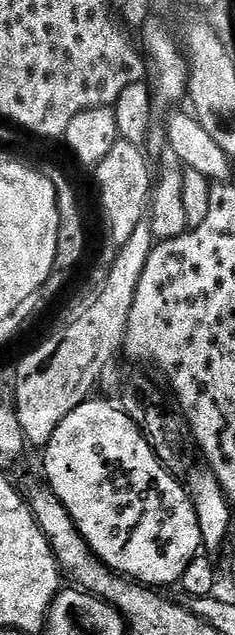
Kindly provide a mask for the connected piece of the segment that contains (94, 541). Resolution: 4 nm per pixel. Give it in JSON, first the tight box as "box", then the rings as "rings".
{"box":[42,397,203,589],"rings":[[[96,397],[87,398],[61,421],[61,425],[53,433],[53,437],[47,443],[42,455],[43,471],[47,474],[45,476],[47,486],[51,488],[52,493],[61,501],[61,505],[65,505],[65,509],[69,509],[69,517],[73,517],[77,529],[81,533],[81,537],[90,545],[91,553],[104,566],[110,567],[112,571],[152,589],[167,589],[163,587],[169,586],[170,583],[178,584],[182,580],[189,561],[193,561],[195,556],[200,554],[203,546],[201,529],[198,528],[197,513],[194,512],[194,505],[191,503],[188,488],[163,467],[161,461],[156,457],[153,448],[150,447],[149,441],[146,440],[142,426],[136,424],[123,411],[123,408],[114,402],[111,404],[107,399],[96,399]]]}

